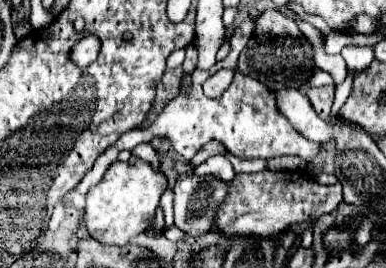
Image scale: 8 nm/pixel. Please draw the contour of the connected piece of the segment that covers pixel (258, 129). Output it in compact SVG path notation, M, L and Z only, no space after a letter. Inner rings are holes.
M245 19L239 27L235 27L233 35L229 37L231 43L231 51L223 61L217 61L211 69L207 71L199 71L195 69L193 73L193 93L191 97L183 97L177 95L175 99L171 99L165 109L157 115L155 123L149 125L147 129L133 129L123 133L123 137L117 139L117 143L113 143L93 165L93 169L81 179L81 183L75 187L77 193L87 195L87 191L103 179L105 171L109 169L109 165L117 159L119 151L123 149L133 149L139 143L149 143L153 137L165 137L171 141L173 149L183 155L187 161L211 139L221 141L229 153L233 153L239 159L271 159L271 157L279 157L279 155L299 155L305 161L313 161L315 155L319 153L319 143L311 143L309 139L305 139L299 131L295 131L289 121L277 111L275 107L275 97L273 93L259 81L253 81L249 77L245 77L241 71L237 71L237 57L241 53L241 49L247 45L247 41L251 39L251 33L255 29L255 19ZM219 67L227 67L235 71L235 77L231 81L231 85L227 87L227 91L217 97L217 99L209 99L203 95L203 81L207 77L211 77L215 71L219 71Z

